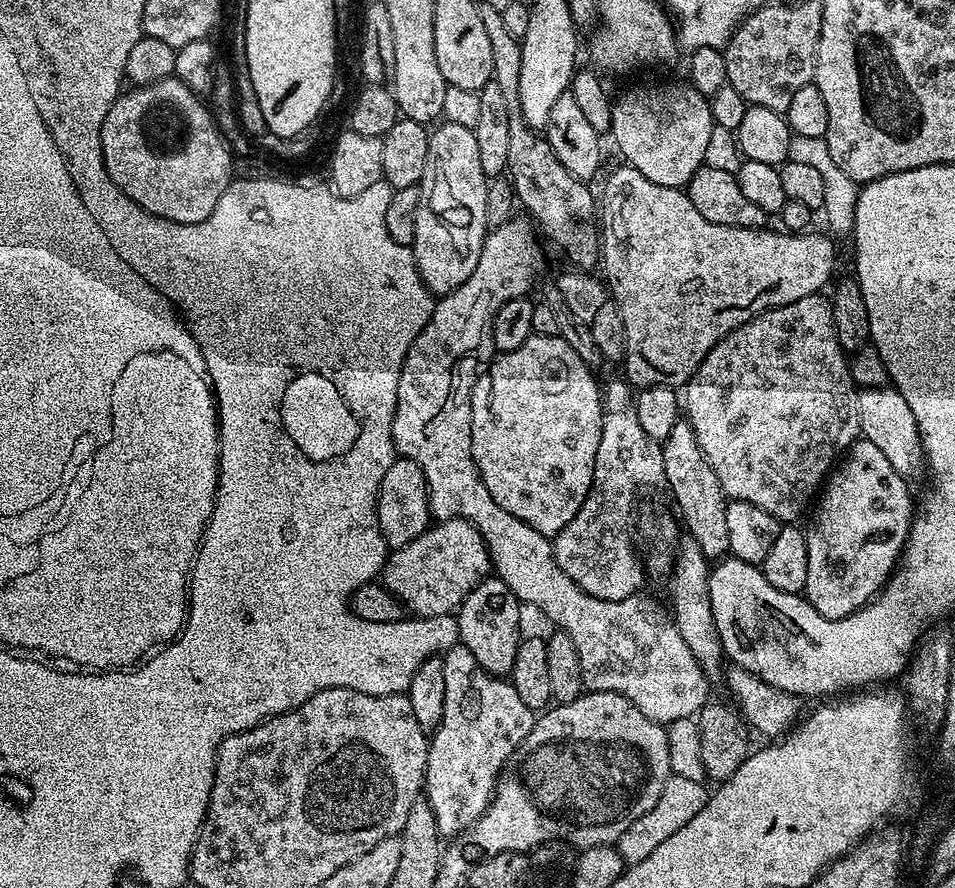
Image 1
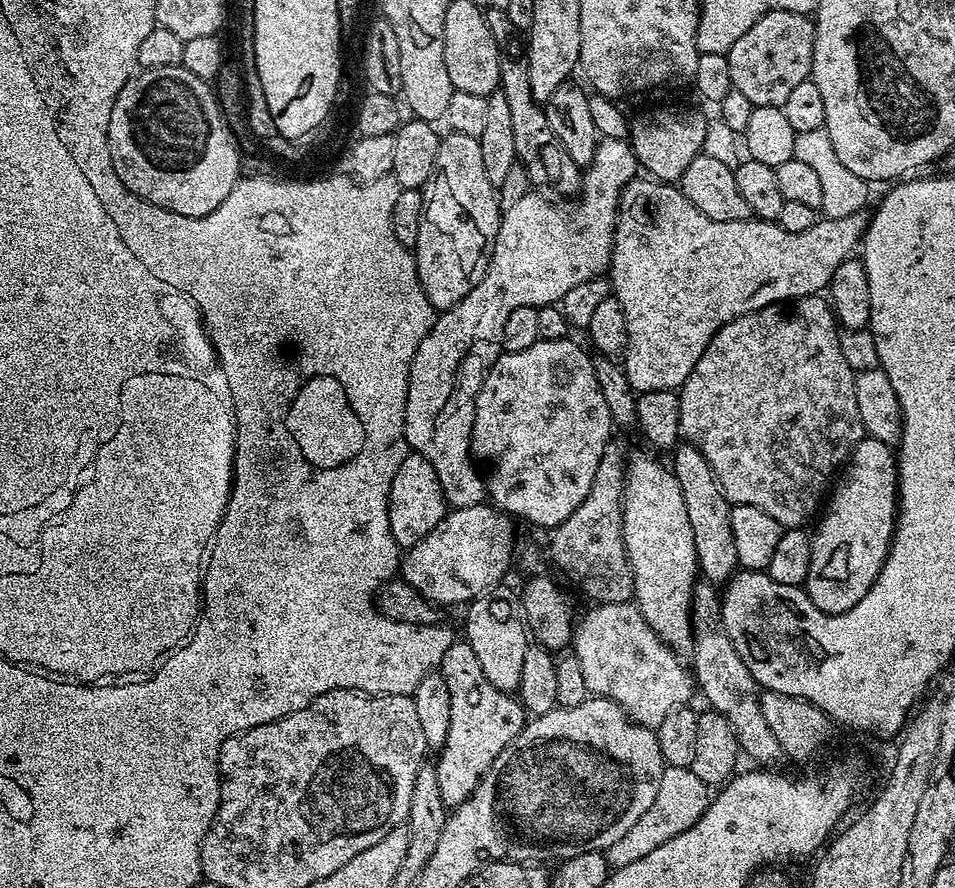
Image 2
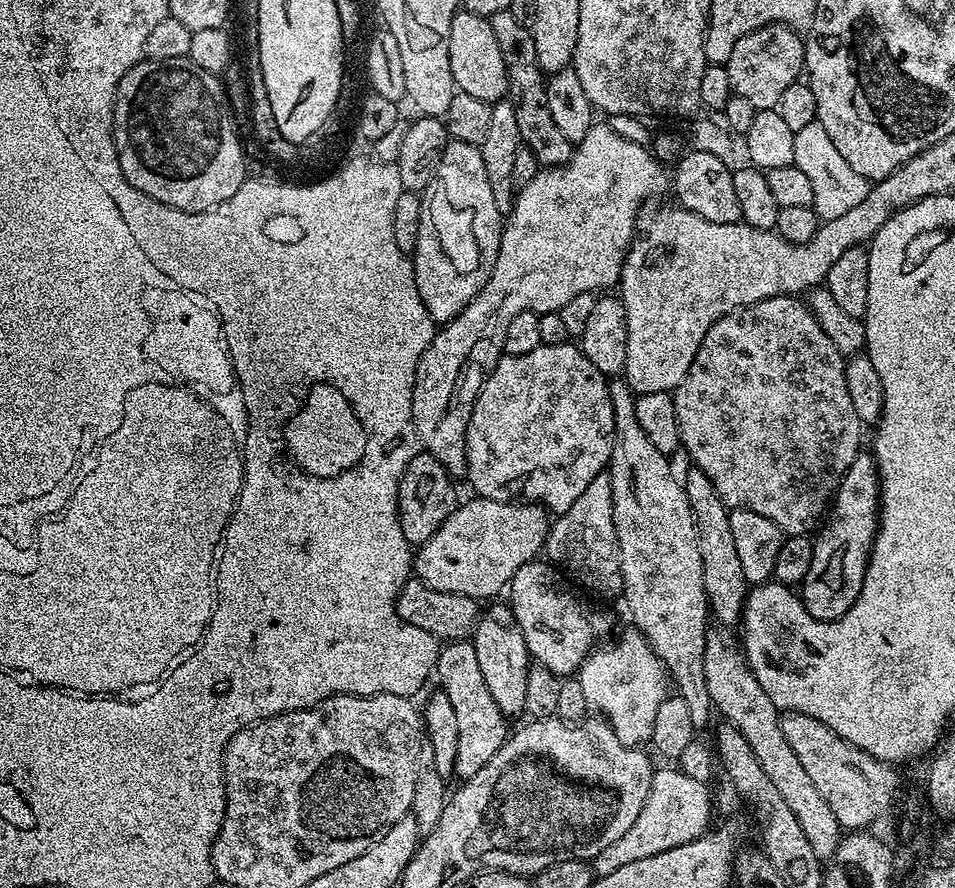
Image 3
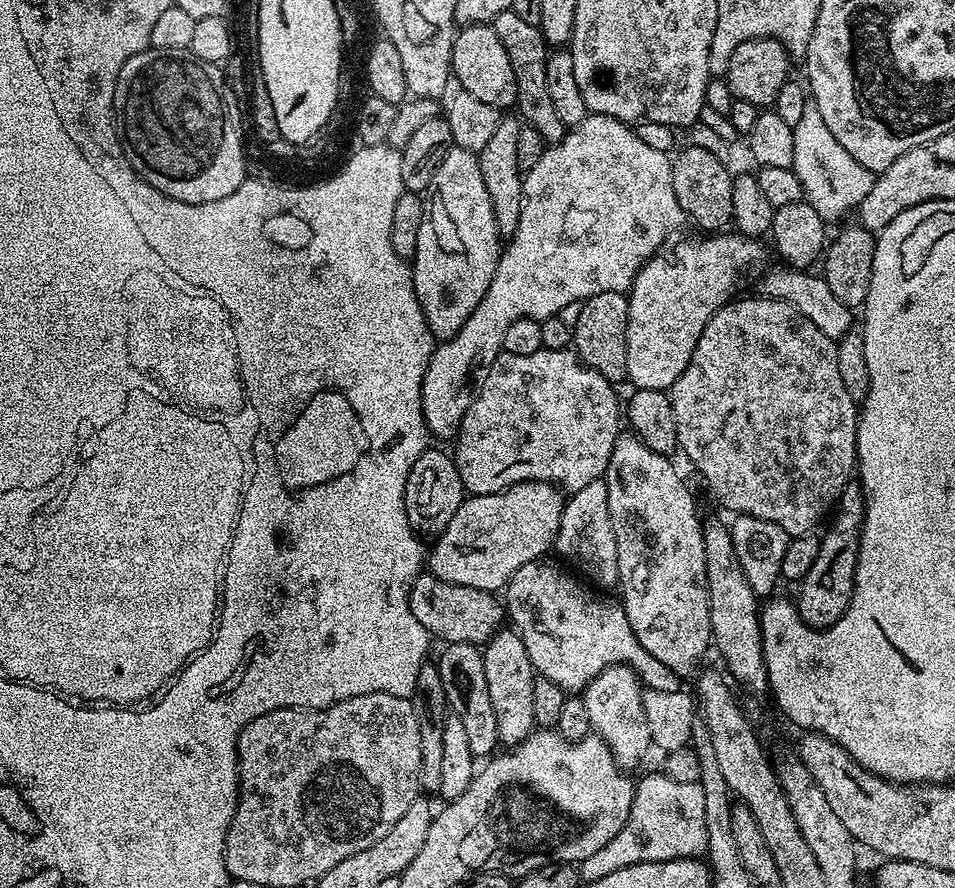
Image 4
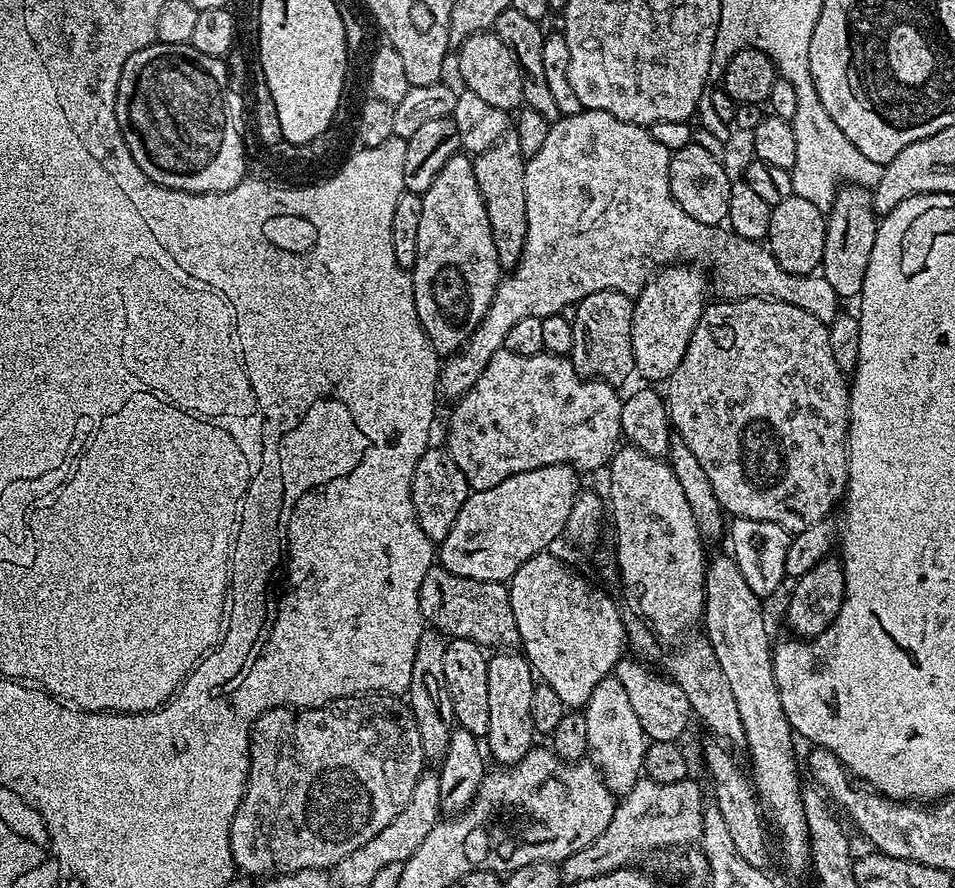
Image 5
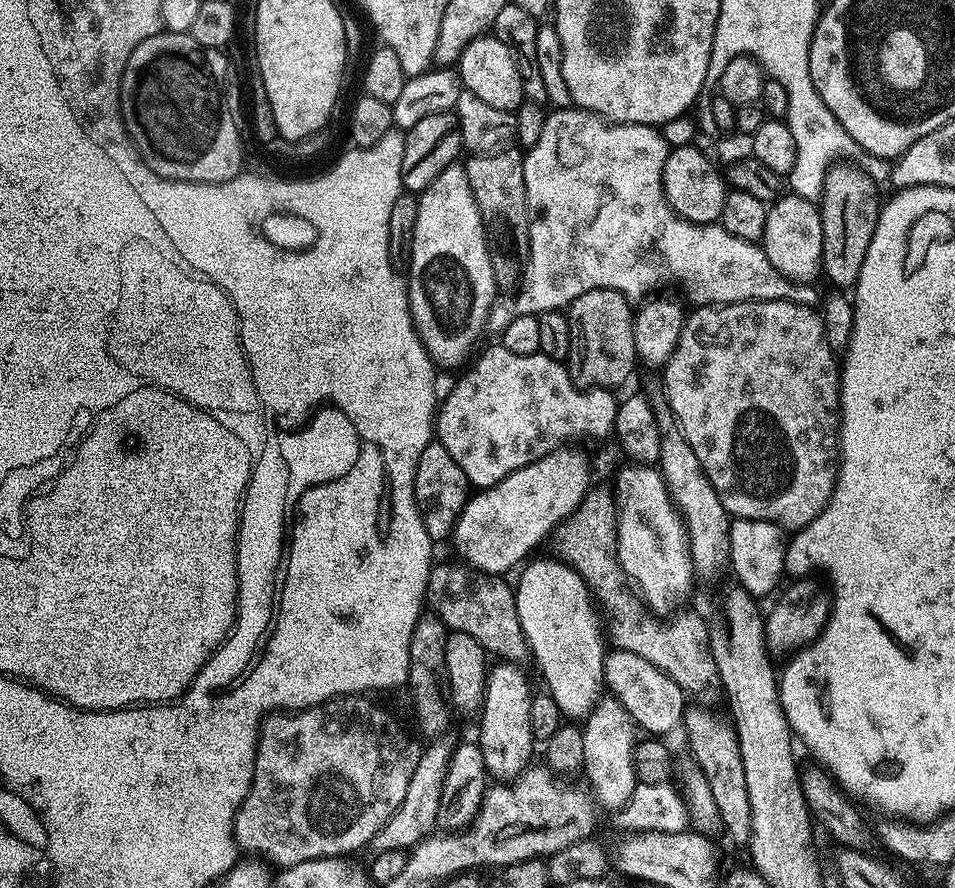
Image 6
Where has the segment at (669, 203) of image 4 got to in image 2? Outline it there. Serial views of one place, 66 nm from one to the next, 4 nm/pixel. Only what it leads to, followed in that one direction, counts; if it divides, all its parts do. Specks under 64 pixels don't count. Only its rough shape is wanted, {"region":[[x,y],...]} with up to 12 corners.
{"region":[[628,140],[578,198],[502,212],[482,282],[410,362],[404,436],[452,508],[485,503],[476,396],[518,306],[609,271]]}

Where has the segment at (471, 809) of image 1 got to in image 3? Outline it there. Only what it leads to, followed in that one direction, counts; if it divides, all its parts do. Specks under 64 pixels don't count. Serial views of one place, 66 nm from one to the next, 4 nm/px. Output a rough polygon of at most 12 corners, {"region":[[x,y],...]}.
{"region":[[471,639],[436,656],[458,721],[455,775],[470,779],[504,744],[509,721]]}

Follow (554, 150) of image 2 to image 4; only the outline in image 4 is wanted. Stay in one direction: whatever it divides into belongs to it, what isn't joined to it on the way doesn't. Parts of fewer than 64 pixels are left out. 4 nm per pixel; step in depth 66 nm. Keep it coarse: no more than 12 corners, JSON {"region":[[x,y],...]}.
{"region":[[512,11],[491,23],[506,46],[515,111],[545,145],[566,125],[546,87],[550,45]]}

